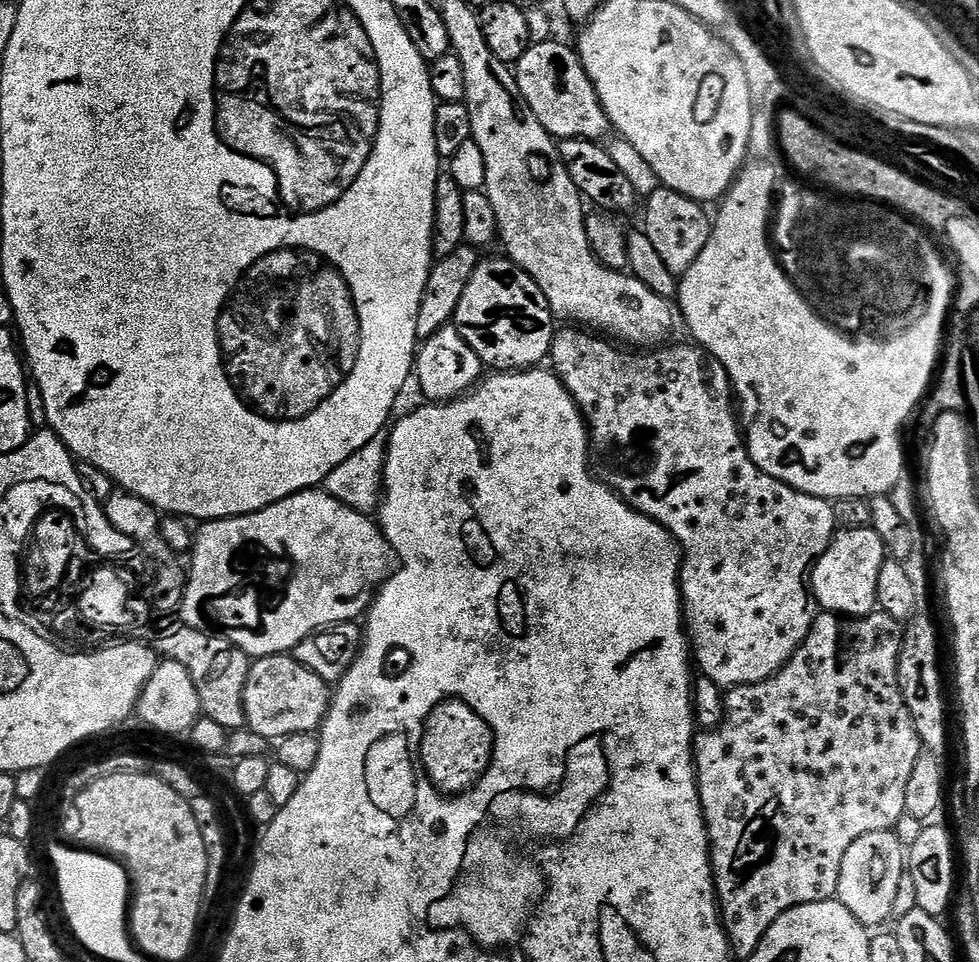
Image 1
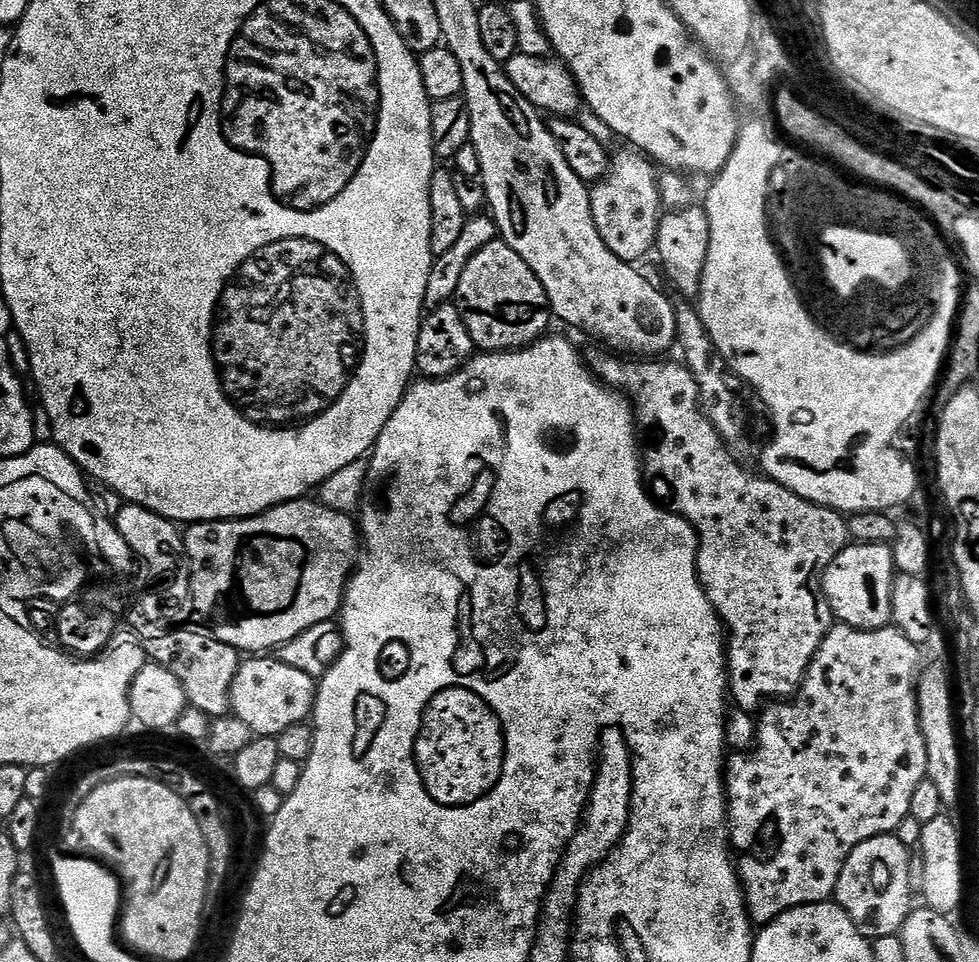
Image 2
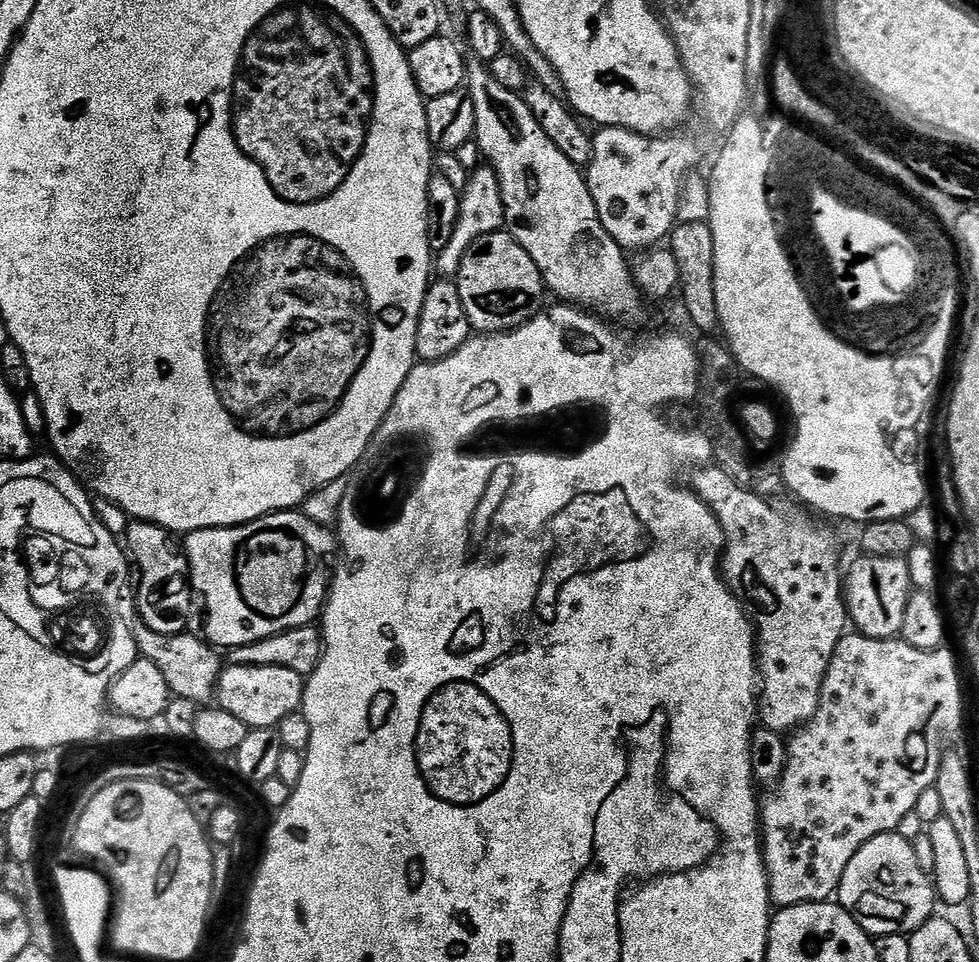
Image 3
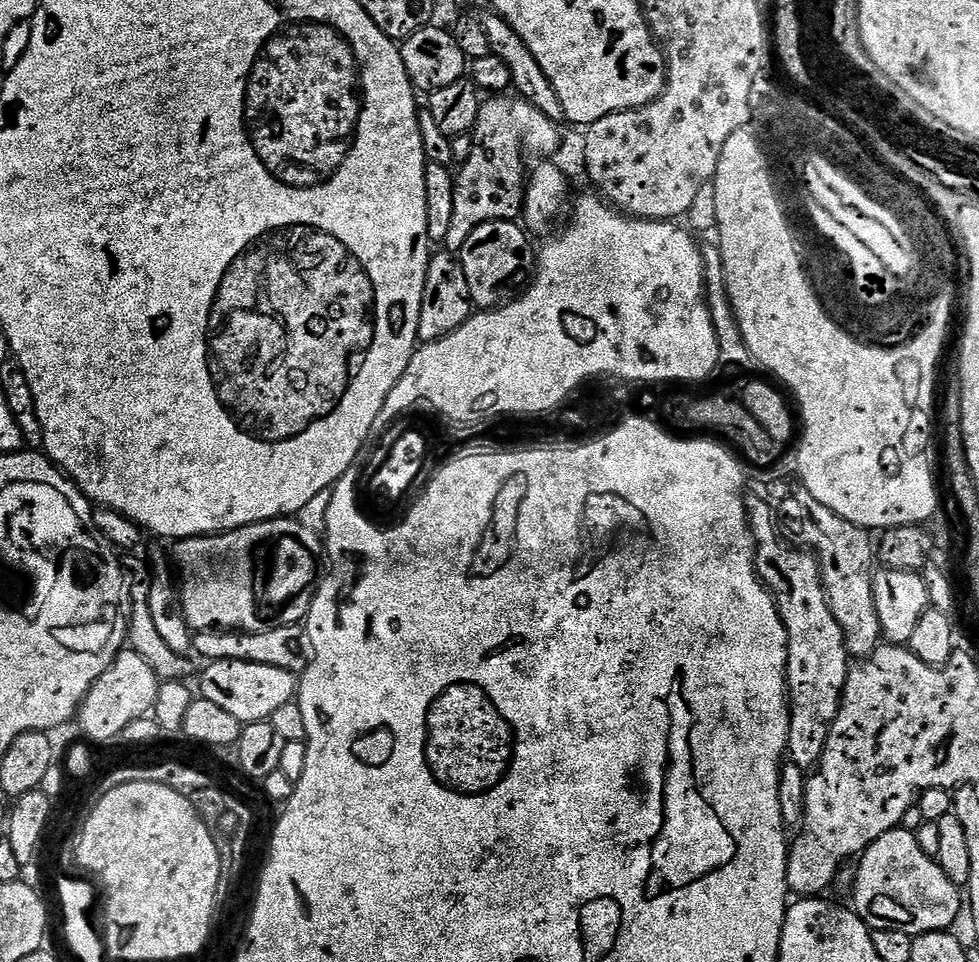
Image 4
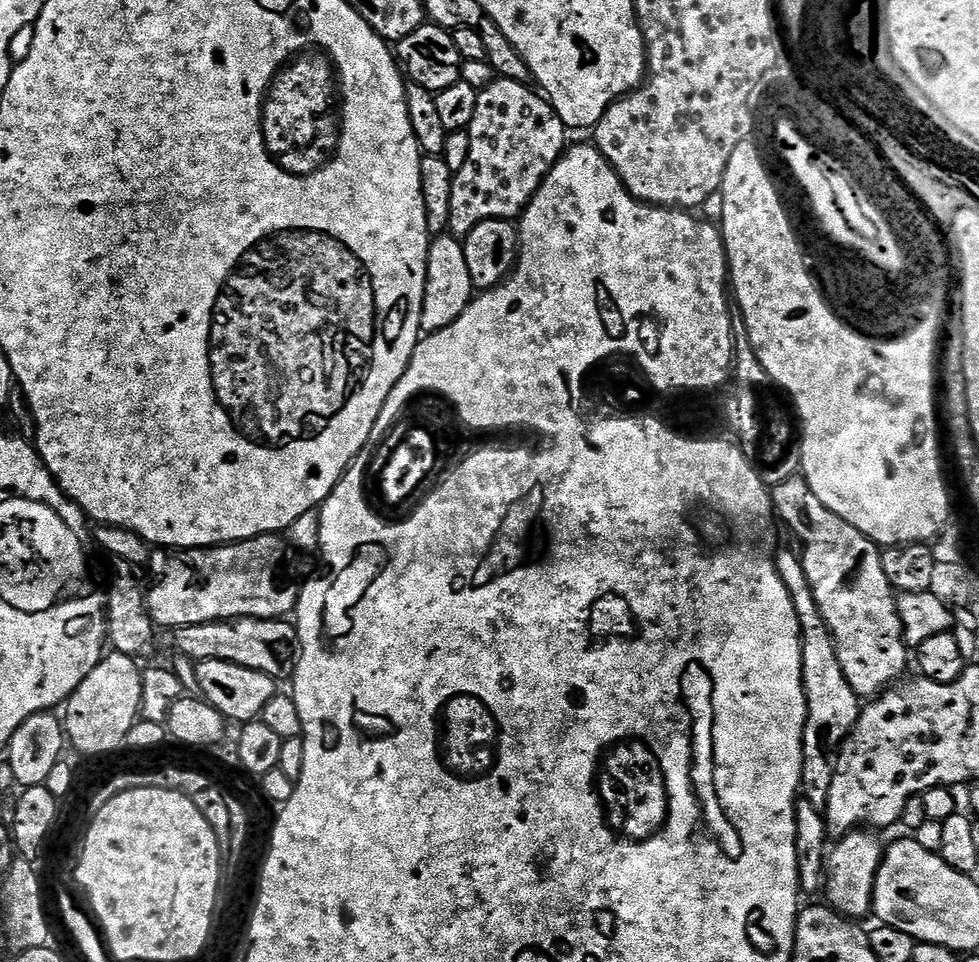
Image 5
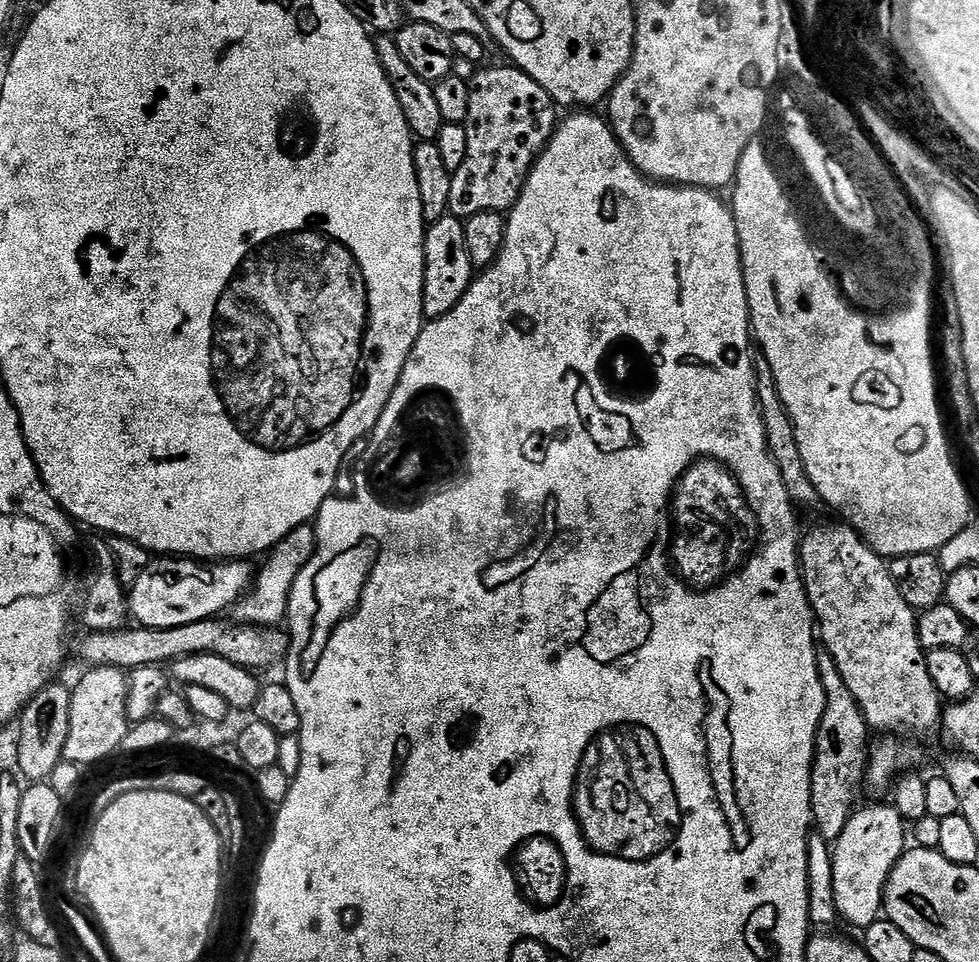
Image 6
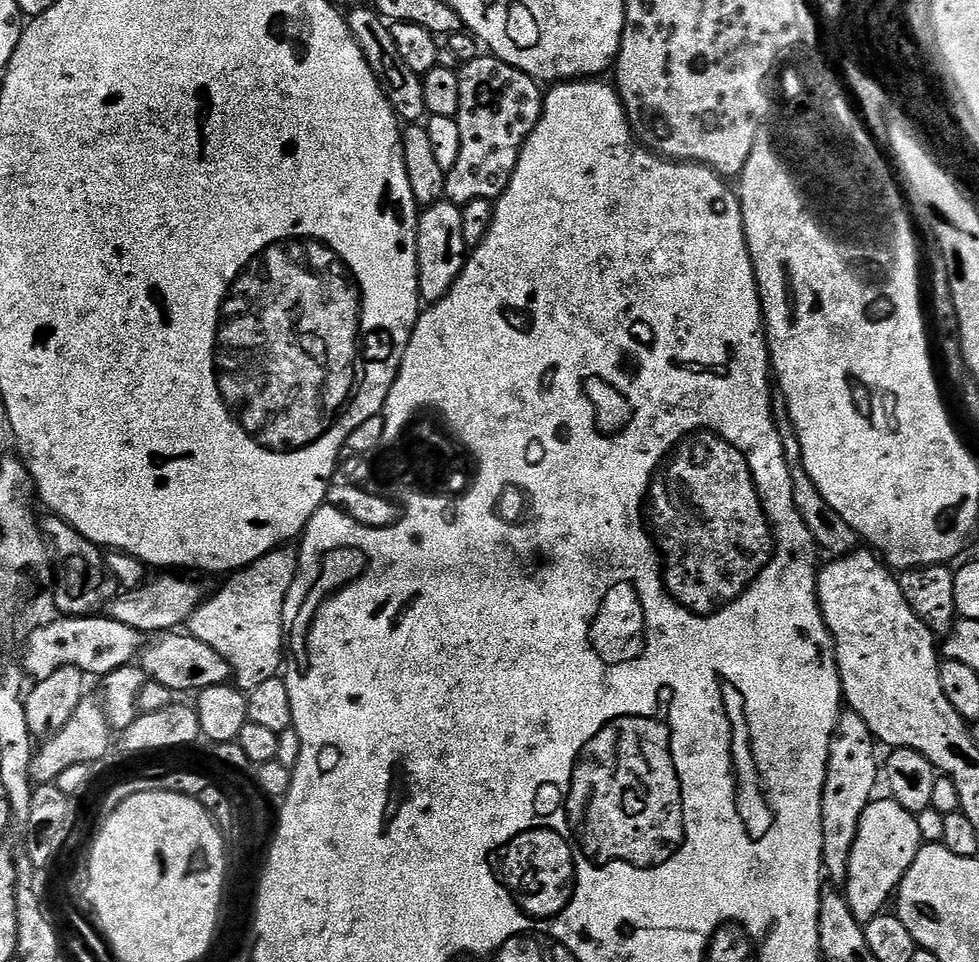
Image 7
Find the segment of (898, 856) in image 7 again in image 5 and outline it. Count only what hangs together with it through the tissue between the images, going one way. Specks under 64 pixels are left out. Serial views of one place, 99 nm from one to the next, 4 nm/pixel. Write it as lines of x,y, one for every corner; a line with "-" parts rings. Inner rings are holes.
870,830
849,832
829,851
824,879
825,901
835,912
848,919
860,920
862,916
871,913
874,882
884,849
883,842
877,836
877,833

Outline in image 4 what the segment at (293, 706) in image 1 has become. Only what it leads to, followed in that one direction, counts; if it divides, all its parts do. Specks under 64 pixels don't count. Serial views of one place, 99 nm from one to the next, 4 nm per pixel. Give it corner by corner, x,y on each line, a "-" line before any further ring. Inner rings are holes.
213,660
203,667
199,695
234,714
241,725
271,721
281,706
293,703
298,696
297,673
278,670
278,666
262,666
245,660

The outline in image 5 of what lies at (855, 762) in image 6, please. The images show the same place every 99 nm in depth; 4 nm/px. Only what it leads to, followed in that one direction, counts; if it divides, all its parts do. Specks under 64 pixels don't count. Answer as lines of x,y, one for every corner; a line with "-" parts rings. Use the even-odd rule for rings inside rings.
781,555
776,561
776,568
780,572
782,582
786,582
794,598
794,606
798,610
800,619
800,641
804,643
802,676
806,690
808,717
804,731
802,796
819,810
823,810
828,807
830,782
834,782
838,752
844,744
844,739
850,734
850,730
854,730
858,722
862,700
850,686
850,682
846,682
846,674
842,674
842,662
838,662
836,647
830,630
818,610
818,602
814,602
814,594
804,573
803,559
799,555

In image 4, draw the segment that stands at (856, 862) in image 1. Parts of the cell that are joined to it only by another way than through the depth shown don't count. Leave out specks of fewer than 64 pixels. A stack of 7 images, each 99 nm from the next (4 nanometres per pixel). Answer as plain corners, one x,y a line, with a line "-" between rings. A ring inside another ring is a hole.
903,826
890,830
886,834
882,834
882,838
878,838
878,842
874,842
868,847
865,852
859,857
858,863
860,865
854,868
854,879
850,889
850,895
852,895
852,901
850,901
851,907
854,909
857,916
862,918
862,922
868,925
873,932
878,930
902,930
906,934
913,936
921,936
927,932
942,932
951,929
952,923
960,916
960,908
962,912
962,892
961,889
954,882
950,882
950,878
946,878
946,874
940,869
940,865
936,863
935,859
927,857
922,852
921,846
918,844
918,838
915,832
906,830

